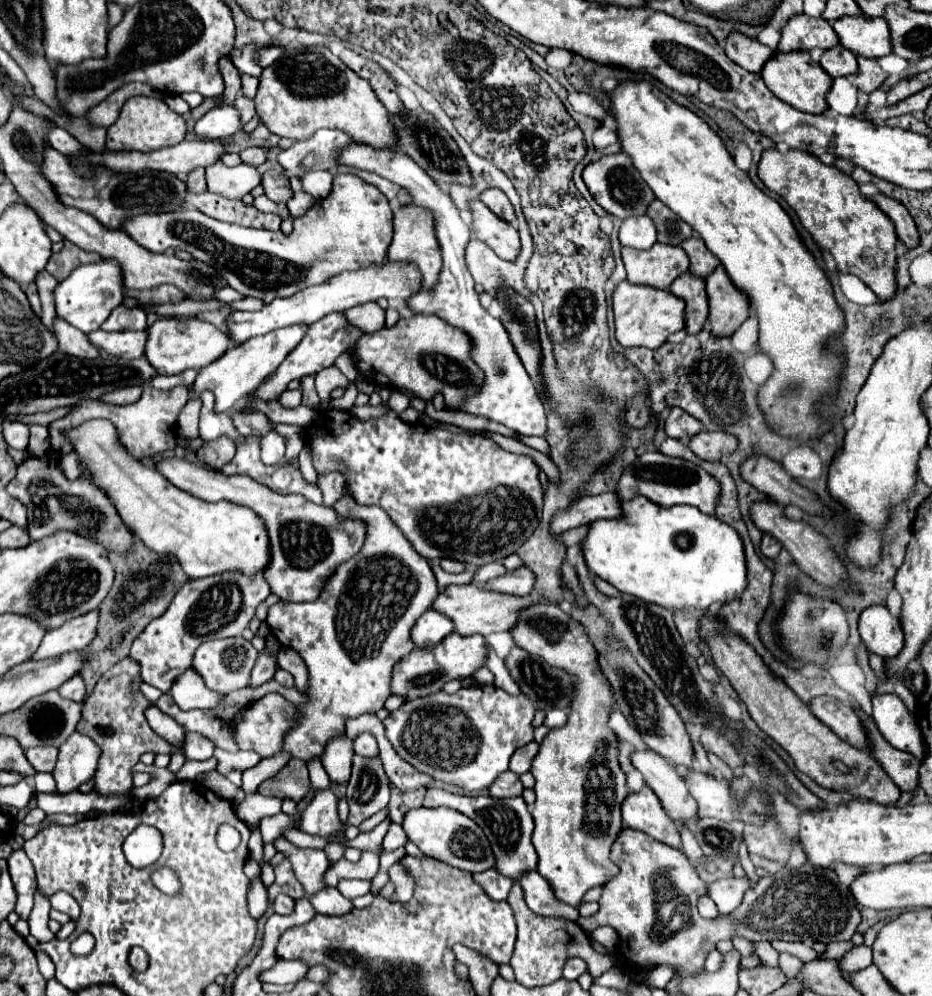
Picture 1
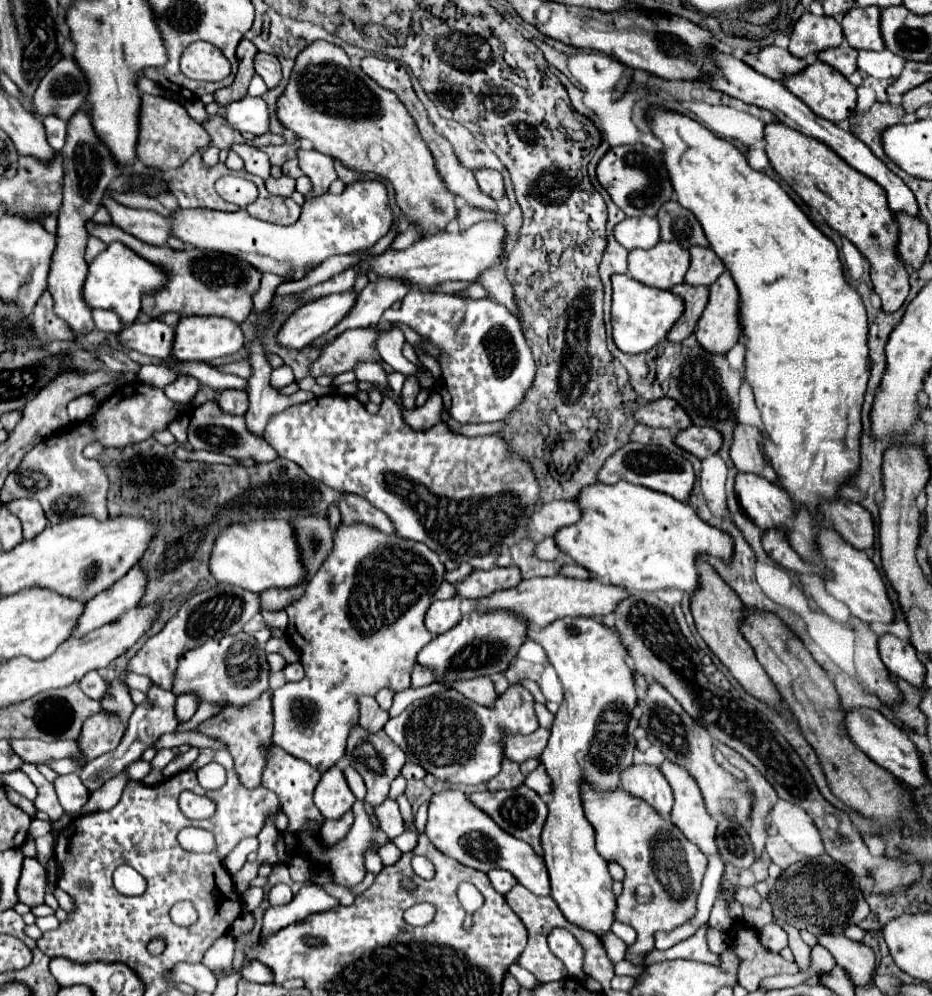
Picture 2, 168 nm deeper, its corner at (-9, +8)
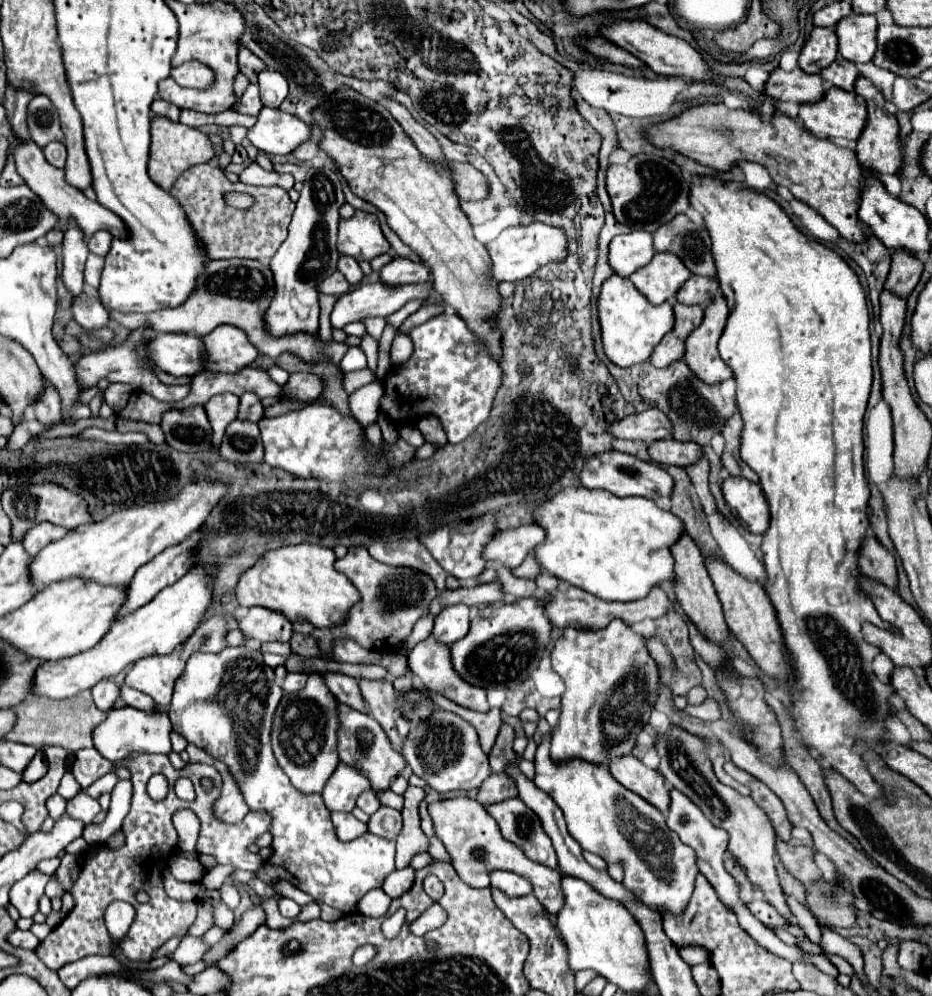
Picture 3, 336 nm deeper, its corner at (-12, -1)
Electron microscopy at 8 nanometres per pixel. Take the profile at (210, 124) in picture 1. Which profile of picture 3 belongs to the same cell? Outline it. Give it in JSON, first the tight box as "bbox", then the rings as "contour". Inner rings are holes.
{"bbox":[248,107,310,155],"contour":[[[262,107],[258,121],[248,129],[250,143],[268,155],[288,155],[310,135],[310,125],[280,109]]]}

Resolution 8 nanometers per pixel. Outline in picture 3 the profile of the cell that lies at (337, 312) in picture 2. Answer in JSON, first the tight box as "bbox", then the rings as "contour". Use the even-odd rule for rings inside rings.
{"bbox":[330,281,432,329],"contour":[[[378,281],[360,285],[338,297],[330,313],[330,323],[334,329],[344,329],[348,323],[364,321],[368,317],[388,317],[404,307],[410,299],[426,299],[430,289],[432,283],[404,285],[398,289],[380,285]]]}

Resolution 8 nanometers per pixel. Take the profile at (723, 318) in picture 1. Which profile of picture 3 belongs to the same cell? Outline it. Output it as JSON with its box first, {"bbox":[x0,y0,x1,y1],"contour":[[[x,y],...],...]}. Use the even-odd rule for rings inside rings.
{"bbox":[686,297,732,383],"contour":[[[724,297],[714,299],[706,311],[700,327],[686,339],[686,363],[688,367],[706,383],[720,383],[732,377],[730,365],[720,359],[718,339],[726,327],[728,319],[728,303]]]}

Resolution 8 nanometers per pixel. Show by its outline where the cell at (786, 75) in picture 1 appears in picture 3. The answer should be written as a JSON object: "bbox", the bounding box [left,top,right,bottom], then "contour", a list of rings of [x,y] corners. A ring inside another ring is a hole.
{"bbox":[798,89,866,141],"contour":[[[828,89],[820,101],[814,103],[802,103],[798,107],[798,117],[806,125],[806,129],[818,137],[826,139],[846,139],[846,141],[856,141],[860,131],[864,129],[866,123],[866,101],[856,95],[854,91],[844,91],[844,89]]]}

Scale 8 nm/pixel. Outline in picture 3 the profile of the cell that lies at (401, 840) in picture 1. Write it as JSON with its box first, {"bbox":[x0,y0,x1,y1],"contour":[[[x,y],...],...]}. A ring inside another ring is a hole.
{"bbox":[368,807,400,839],"contour":[[[380,807],[368,821],[368,831],[384,837],[384,839],[396,839],[400,835],[400,811],[390,809],[390,807]]]}

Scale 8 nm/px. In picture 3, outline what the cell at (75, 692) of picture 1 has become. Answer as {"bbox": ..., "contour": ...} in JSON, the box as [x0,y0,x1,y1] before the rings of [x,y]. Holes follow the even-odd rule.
{"bbox":[92,681,120,713],"contour":[[[100,681],[100,685],[94,685],[92,689],[92,697],[94,697],[96,707],[108,713],[112,711],[116,699],[120,699],[120,687],[114,681]]]}

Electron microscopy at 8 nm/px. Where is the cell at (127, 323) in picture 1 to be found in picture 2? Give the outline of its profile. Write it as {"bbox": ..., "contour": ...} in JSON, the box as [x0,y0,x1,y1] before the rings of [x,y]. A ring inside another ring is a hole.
{"bbox":[93,310,121,332],"contour":[[[93,310],[93,322],[95,322],[95,328],[99,328],[103,332],[121,330],[121,322],[117,320],[117,314],[109,312],[109,310]]]}

